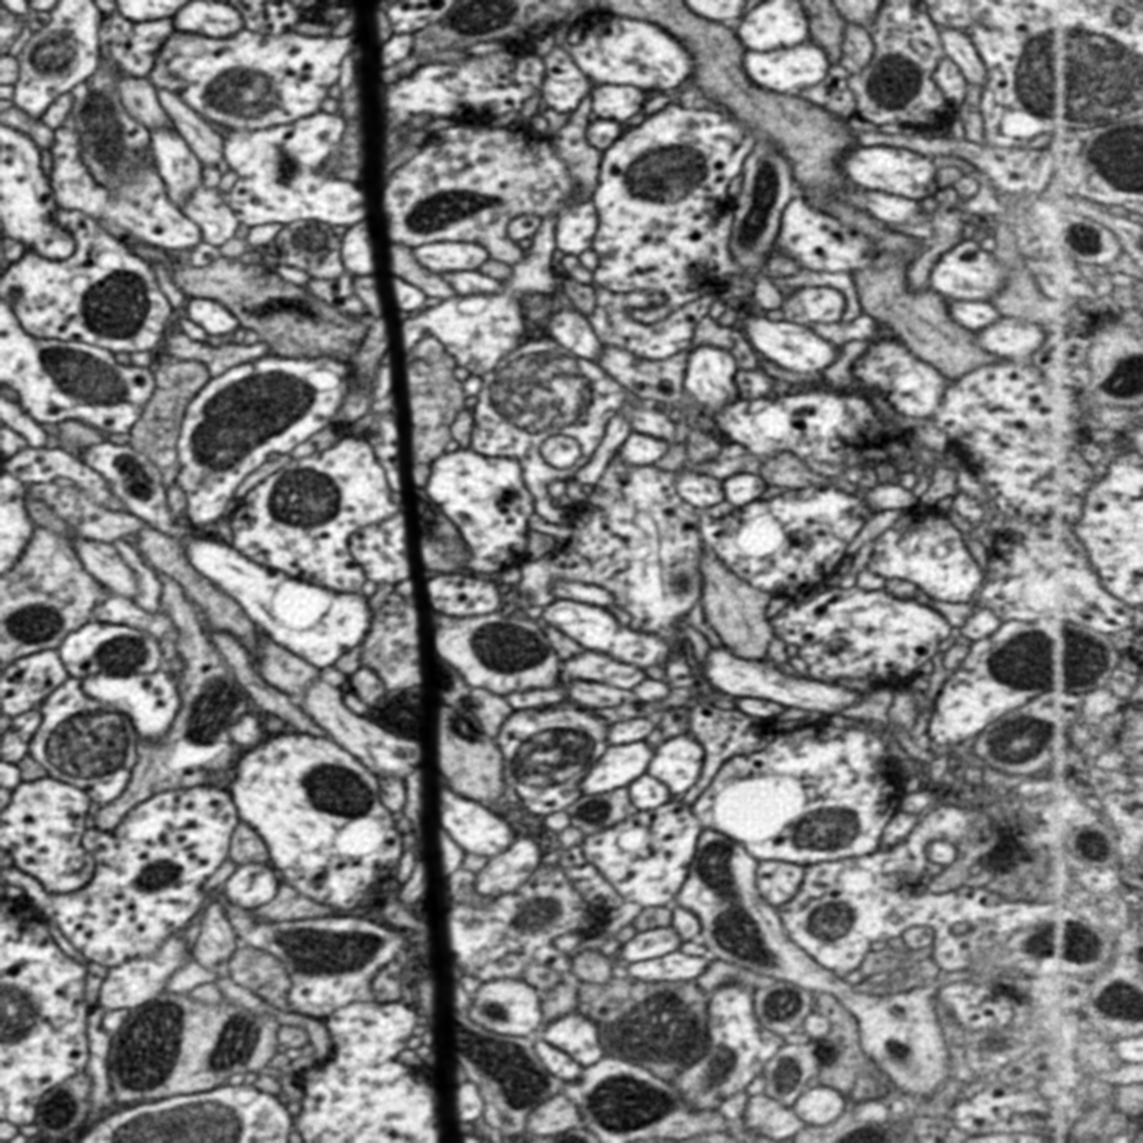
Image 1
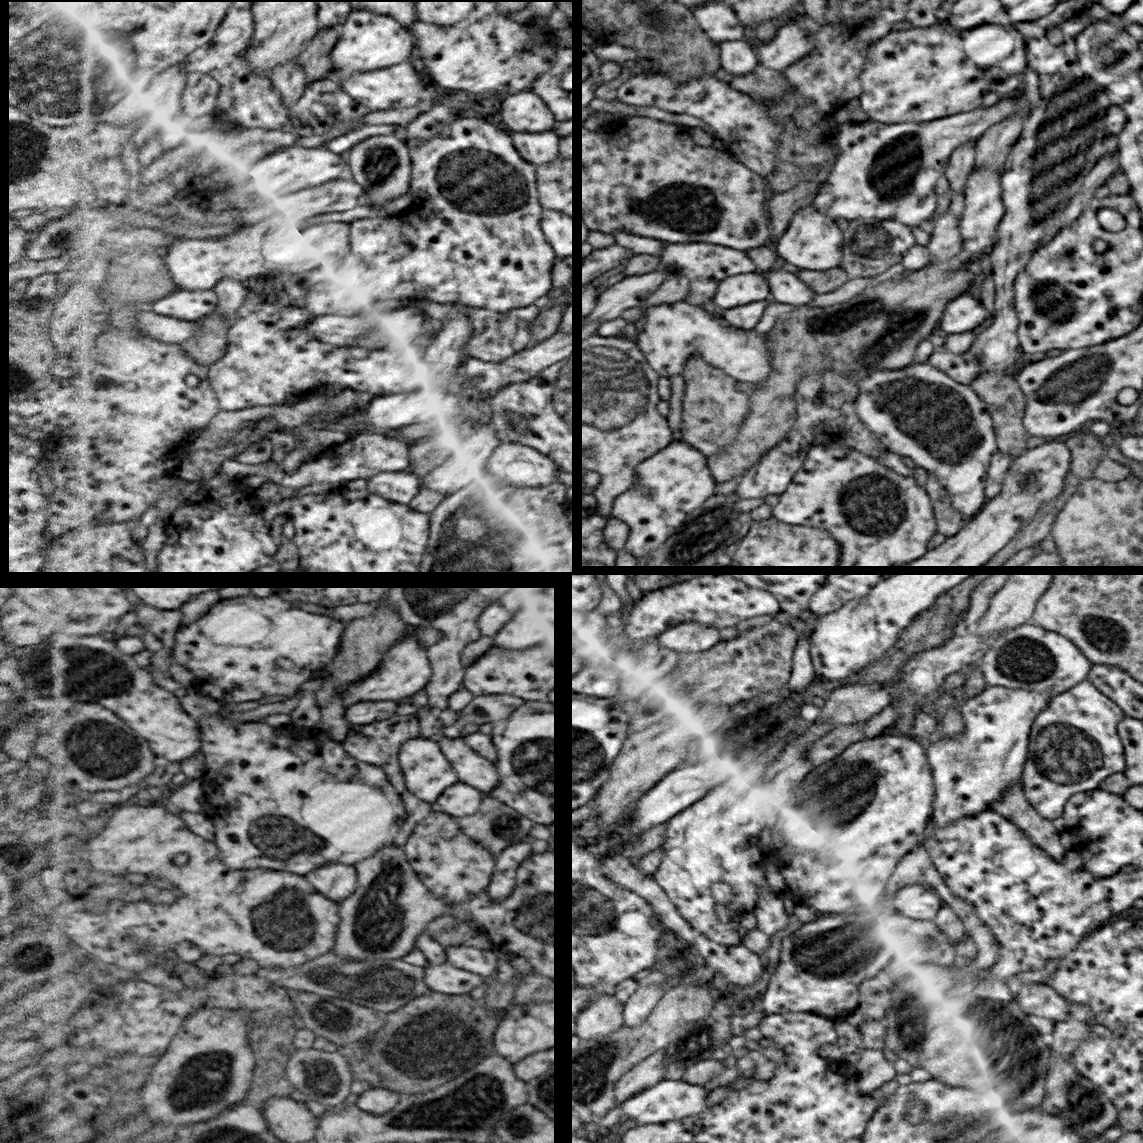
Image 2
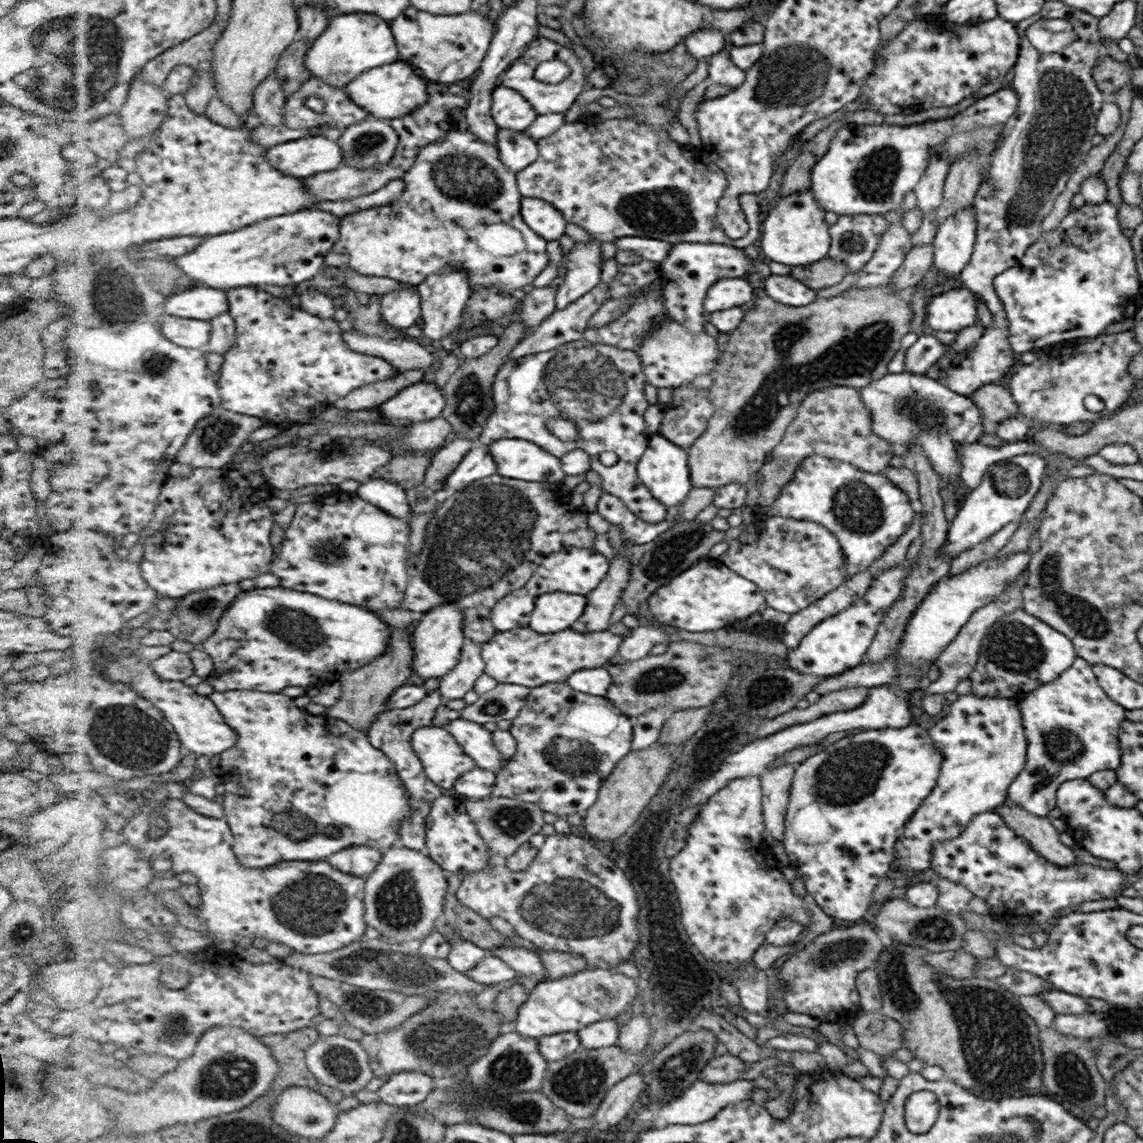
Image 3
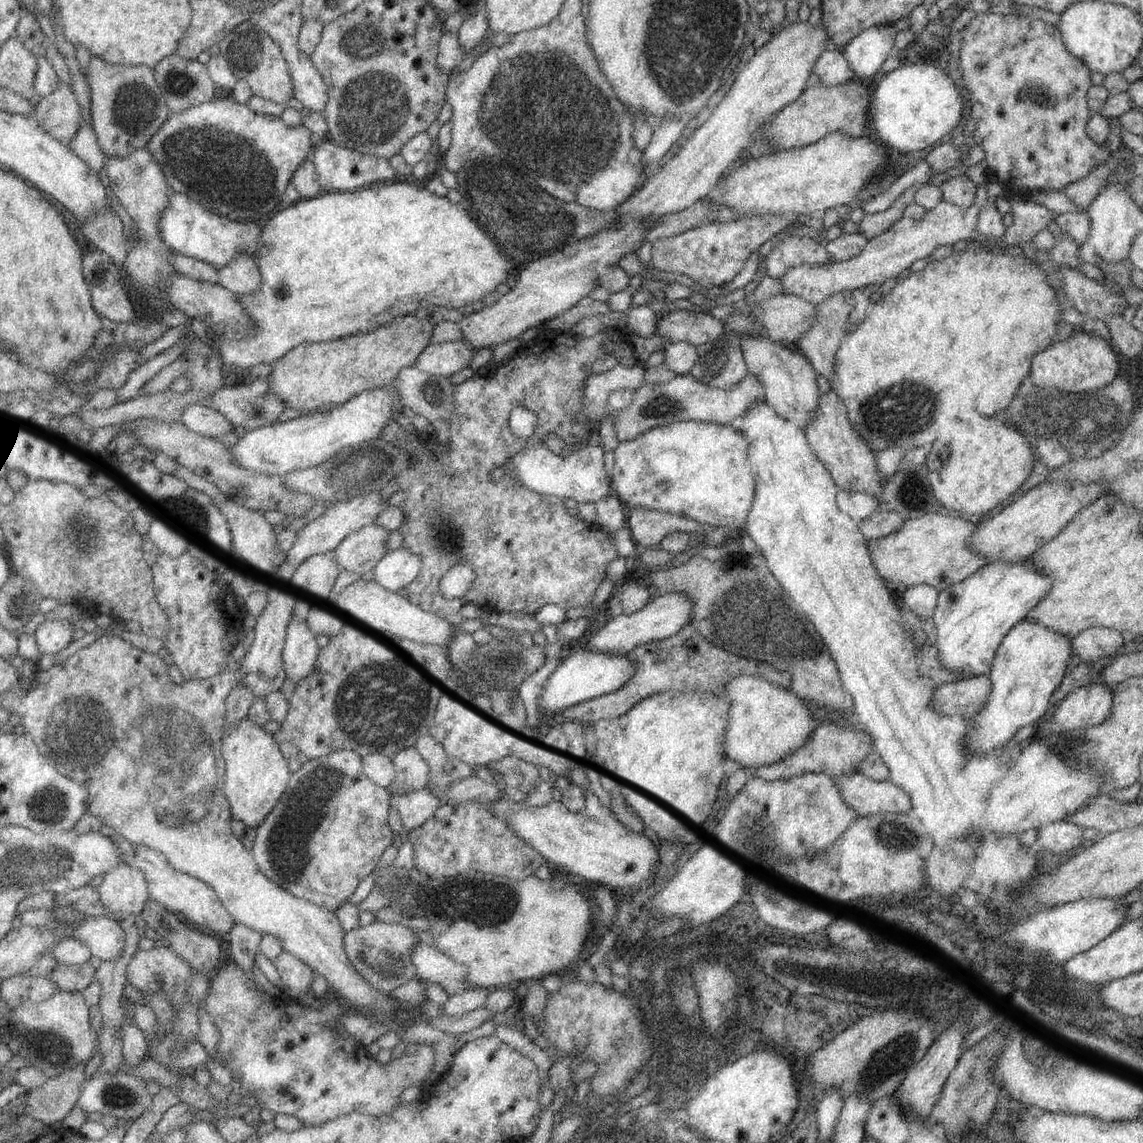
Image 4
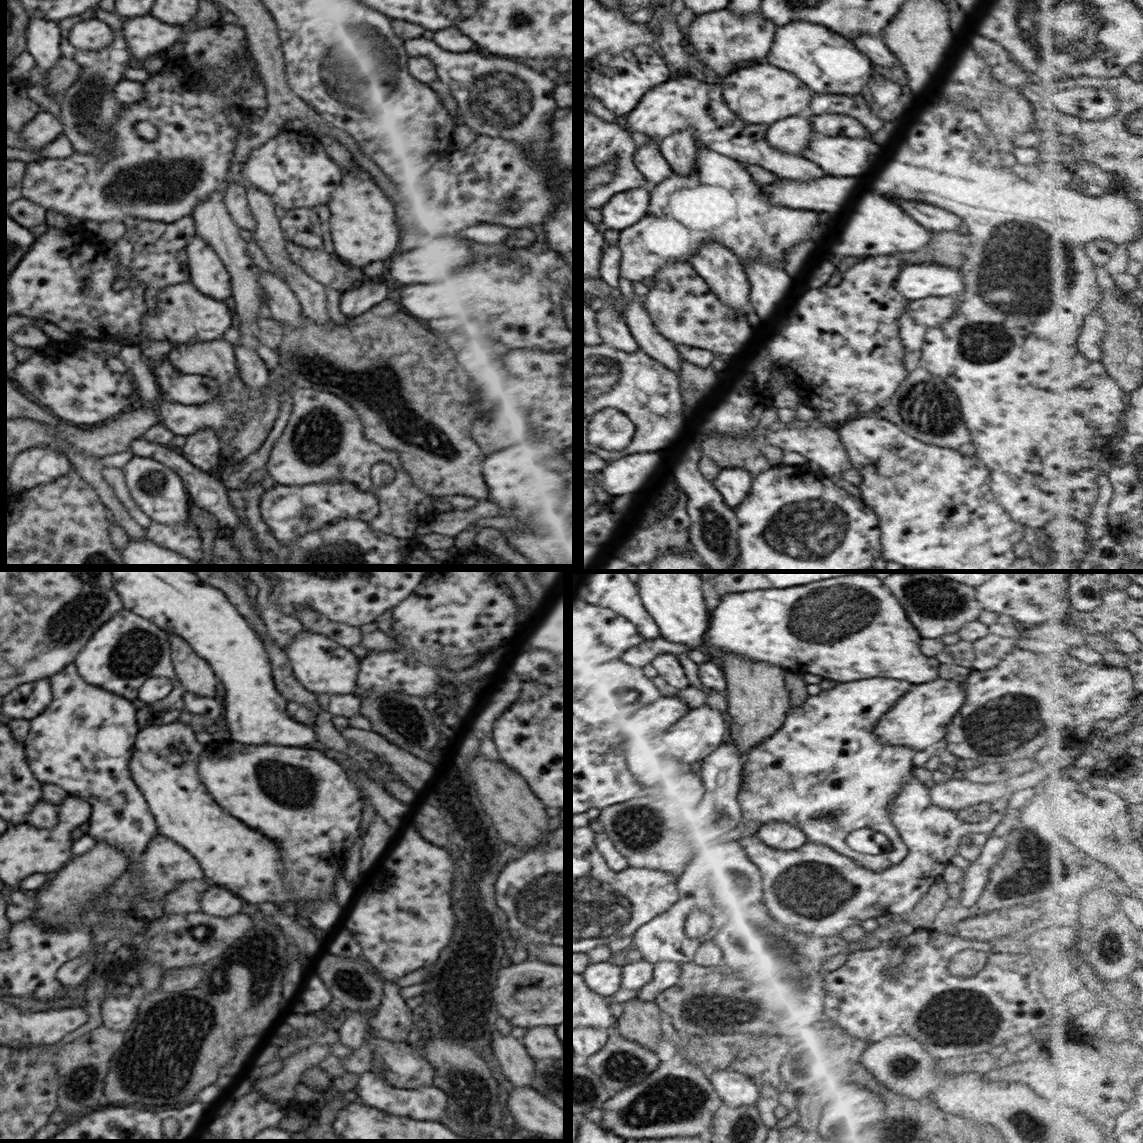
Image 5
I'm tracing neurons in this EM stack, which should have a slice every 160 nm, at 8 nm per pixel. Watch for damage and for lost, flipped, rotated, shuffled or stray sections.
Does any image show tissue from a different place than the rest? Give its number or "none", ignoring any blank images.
4

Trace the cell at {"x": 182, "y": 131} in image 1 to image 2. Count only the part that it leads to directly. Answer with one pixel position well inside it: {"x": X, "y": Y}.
{"x": 960, "y": 165}

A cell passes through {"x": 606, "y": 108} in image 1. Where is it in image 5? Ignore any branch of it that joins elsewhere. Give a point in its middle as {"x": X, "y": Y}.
{"x": 681, "y": 103}

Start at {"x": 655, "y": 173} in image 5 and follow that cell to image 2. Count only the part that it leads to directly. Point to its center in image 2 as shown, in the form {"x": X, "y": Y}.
{"x": 536, "y": 149}

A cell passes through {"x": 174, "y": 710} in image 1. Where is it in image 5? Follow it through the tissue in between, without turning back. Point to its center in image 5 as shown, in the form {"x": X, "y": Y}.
{"x": 165, "y": 763}

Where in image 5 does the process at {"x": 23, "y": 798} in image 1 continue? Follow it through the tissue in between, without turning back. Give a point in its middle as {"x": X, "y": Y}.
{"x": 24, "y": 850}

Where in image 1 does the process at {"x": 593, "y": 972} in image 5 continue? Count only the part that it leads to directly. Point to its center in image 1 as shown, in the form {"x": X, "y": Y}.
{"x": 649, "y": 945}

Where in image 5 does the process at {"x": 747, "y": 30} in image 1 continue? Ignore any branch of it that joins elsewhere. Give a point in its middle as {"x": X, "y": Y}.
{"x": 828, "y": 63}

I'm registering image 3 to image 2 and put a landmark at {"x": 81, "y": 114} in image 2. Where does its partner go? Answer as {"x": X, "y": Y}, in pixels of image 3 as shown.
{"x": 77, "y": 118}

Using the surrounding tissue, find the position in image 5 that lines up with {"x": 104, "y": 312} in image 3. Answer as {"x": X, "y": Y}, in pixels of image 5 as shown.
{"x": 1034, "y": 292}

